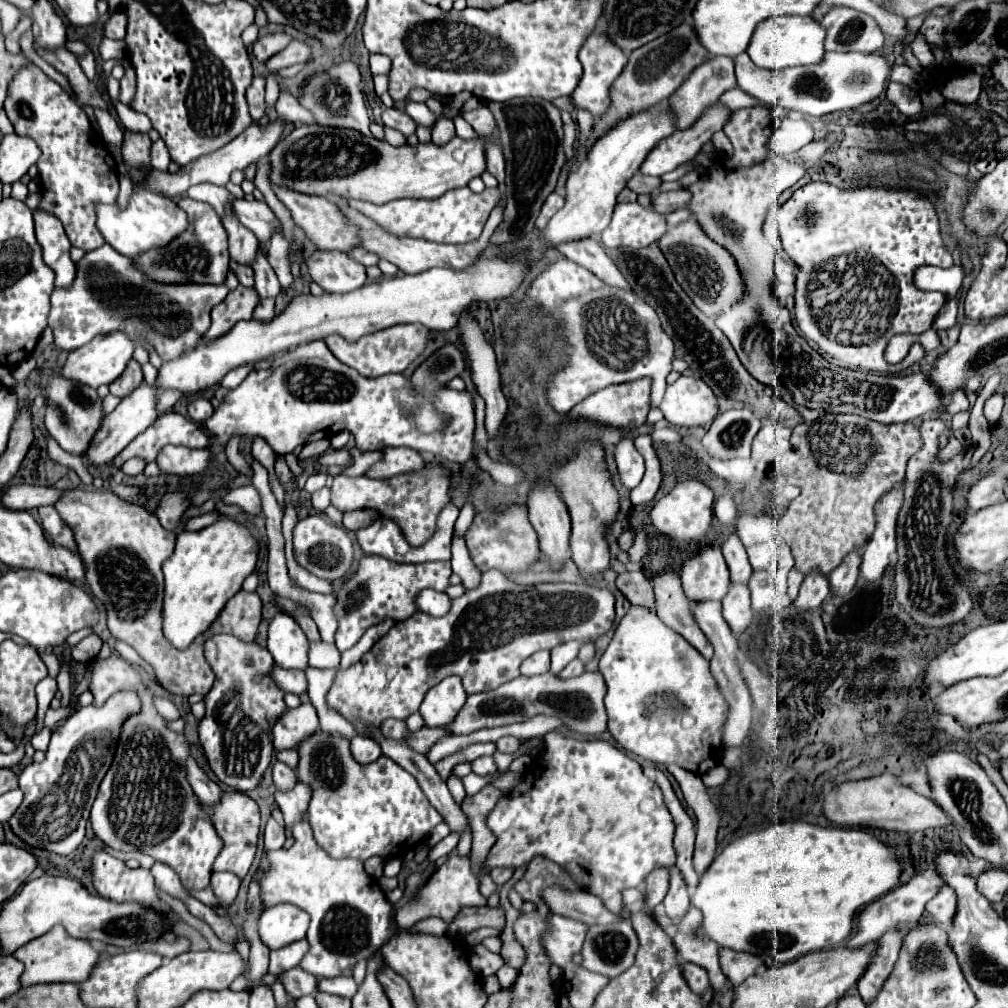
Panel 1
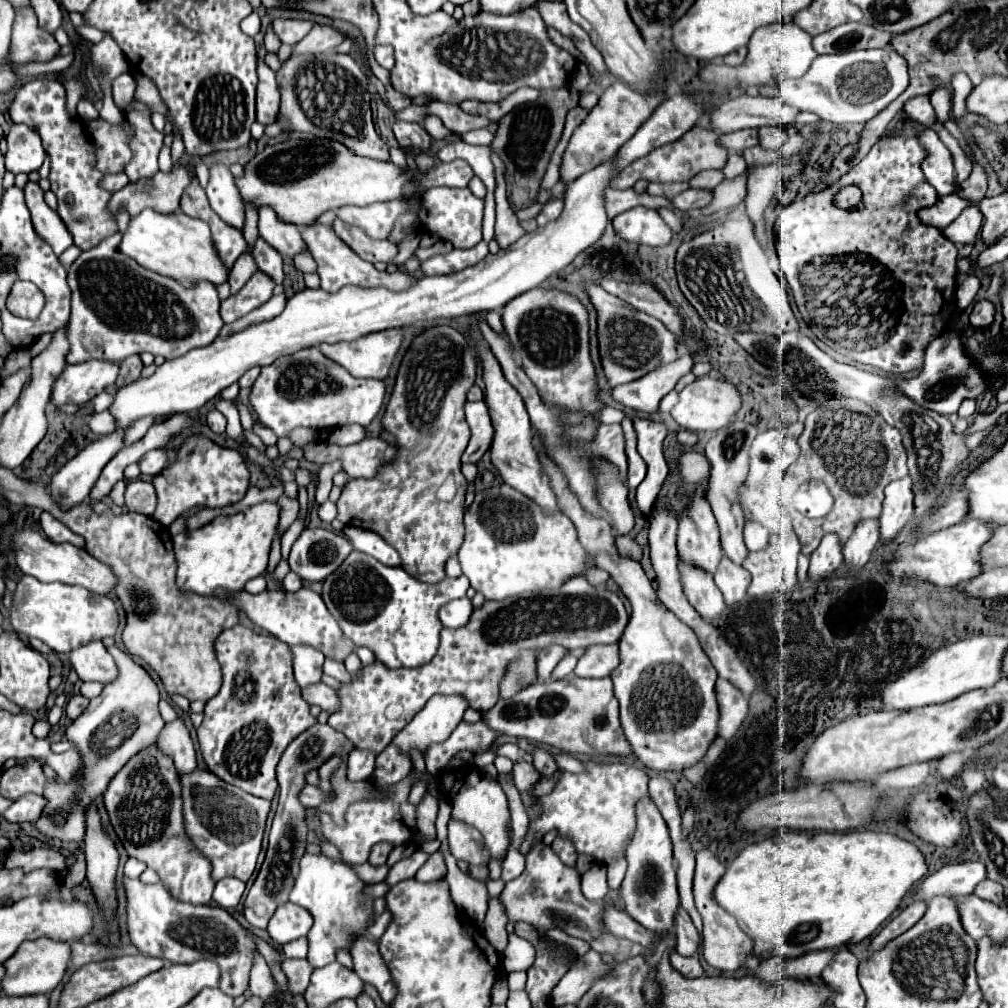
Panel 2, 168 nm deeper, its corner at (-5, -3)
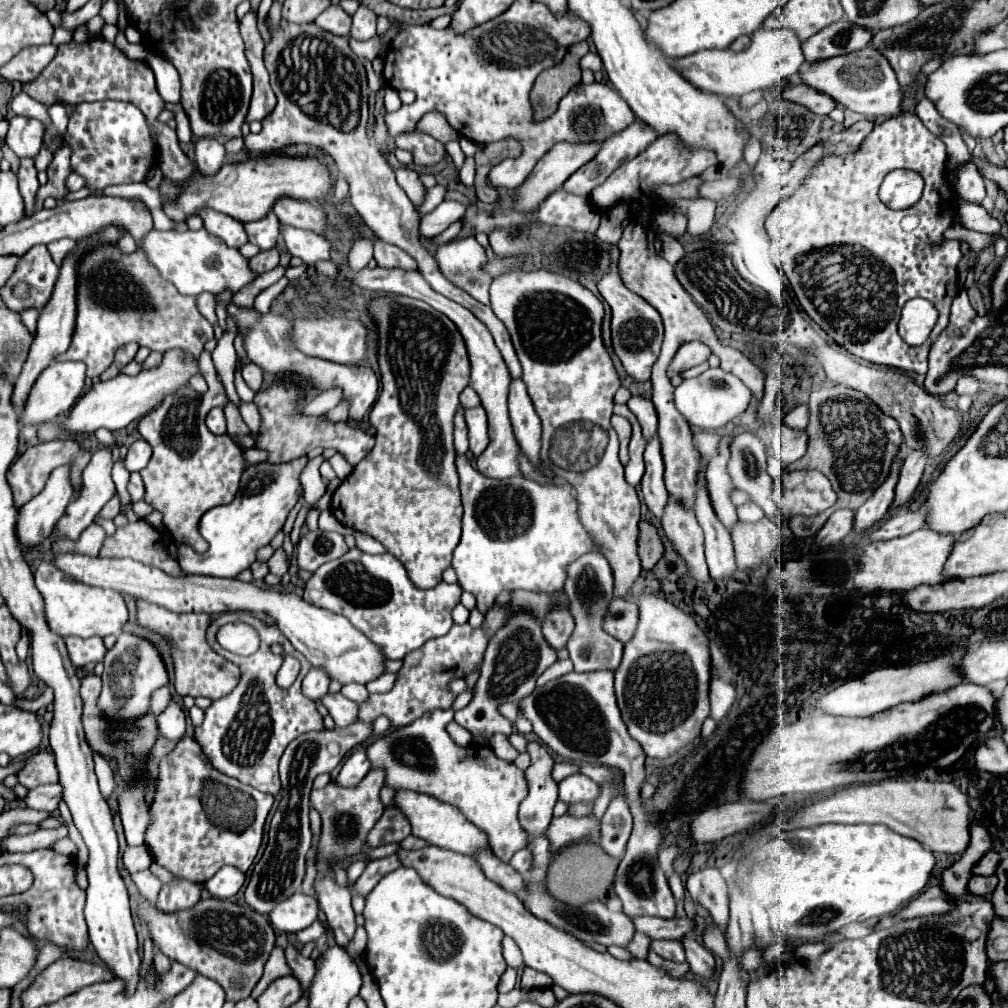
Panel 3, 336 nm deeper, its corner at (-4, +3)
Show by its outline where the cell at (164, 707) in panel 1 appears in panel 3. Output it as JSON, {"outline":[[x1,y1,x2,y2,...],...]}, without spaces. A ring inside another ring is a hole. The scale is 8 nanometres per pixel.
{"outline":[[162,686,162,688,158,688,154,694,152,694,152,698,150,698,150,710,158,716,166,706,168,706,168,702,170,702,170,690,168,690,168,686]]}

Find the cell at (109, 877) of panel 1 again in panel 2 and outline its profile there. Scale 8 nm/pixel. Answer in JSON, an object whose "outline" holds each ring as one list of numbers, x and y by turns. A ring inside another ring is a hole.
{"outline":[[139,878,123,880,127,898,127,928,131,942,147,956,171,960,175,964,189,964,197,960,213,960,221,968,221,990,229,996,241,996,249,984,249,970,253,964,255,944,245,928,217,906,193,906,175,902,169,890,157,884,143,884]]}

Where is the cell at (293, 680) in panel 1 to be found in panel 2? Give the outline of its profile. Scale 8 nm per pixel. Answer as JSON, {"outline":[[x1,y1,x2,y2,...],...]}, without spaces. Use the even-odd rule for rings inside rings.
{"outline":[[317,682,313,686,301,688,301,696,305,698,305,702,317,704,317,706,321,706,327,712,335,712,337,706,339,706,337,692,333,688,329,688,329,686,325,686,323,682]]}

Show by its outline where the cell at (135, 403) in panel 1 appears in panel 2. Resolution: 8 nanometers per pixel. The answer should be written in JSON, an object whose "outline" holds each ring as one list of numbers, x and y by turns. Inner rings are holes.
{"outline":[[115,428,115,432,101,436,97,440,93,440,91,444,87,444,73,460,69,460,51,480,51,494,53,498,57,498,61,502,61,506,69,508,69,506,77,506,79,502,83,502,85,498,89,498,89,492,93,490,99,474,103,472,103,468,107,466,107,462,125,446,125,434,127,428]]}

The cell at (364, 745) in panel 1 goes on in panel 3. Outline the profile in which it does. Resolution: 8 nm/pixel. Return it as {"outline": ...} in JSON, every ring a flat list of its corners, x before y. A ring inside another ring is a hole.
{"outline":[[354,752,342,764,338,776,334,778,334,784,346,786,346,788,348,786,356,786,356,784,360,784,364,774,368,774,368,770,370,770,370,762,368,762,366,754,364,752]]}

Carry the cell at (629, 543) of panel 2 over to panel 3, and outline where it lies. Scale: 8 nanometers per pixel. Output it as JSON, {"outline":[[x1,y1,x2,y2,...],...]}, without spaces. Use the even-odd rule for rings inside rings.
{"outline":[[640,522,640,538,638,538,638,554,644,570,652,570,656,562,664,554,664,544,660,540,658,528,650,522]]}

